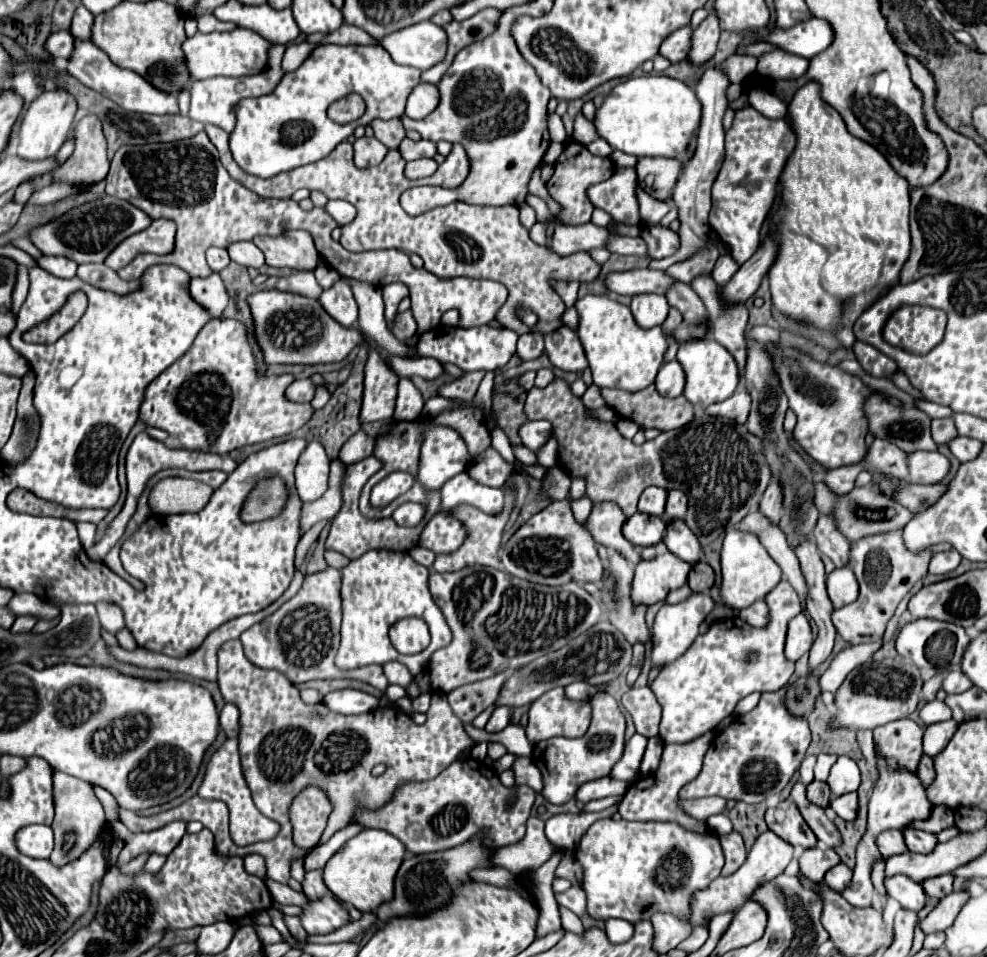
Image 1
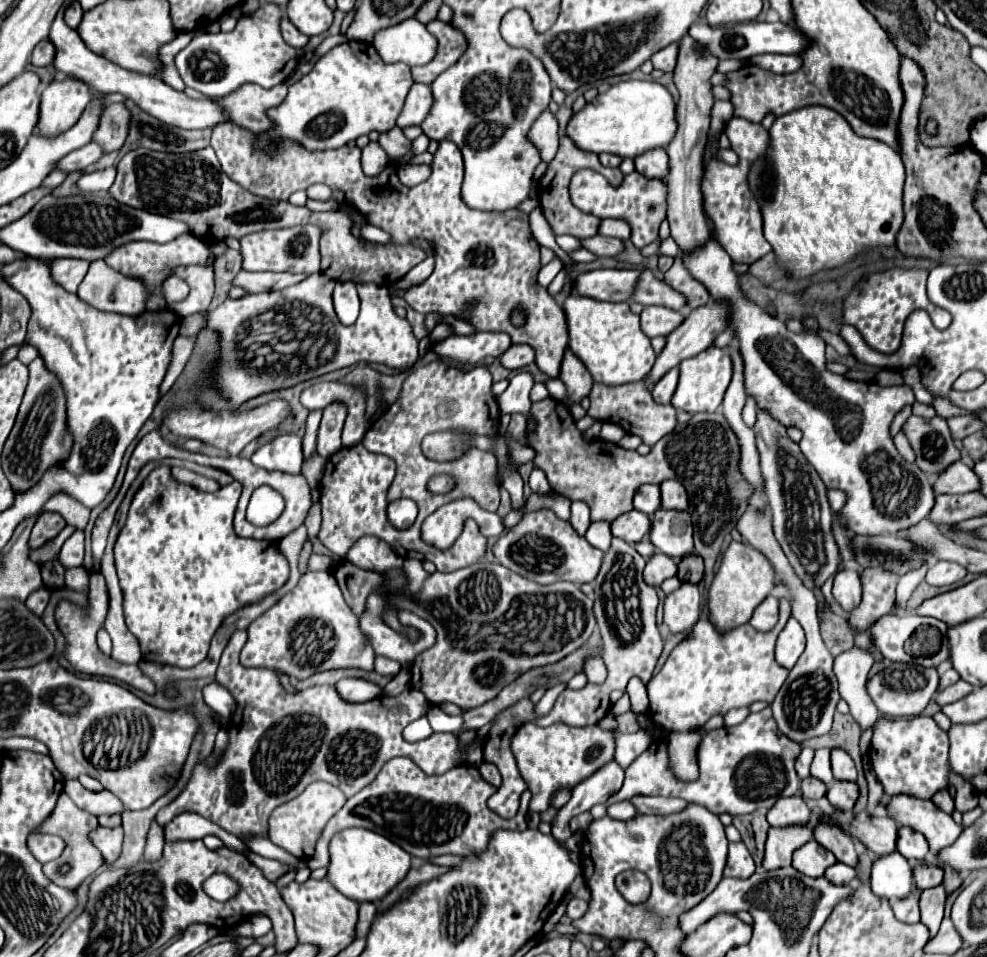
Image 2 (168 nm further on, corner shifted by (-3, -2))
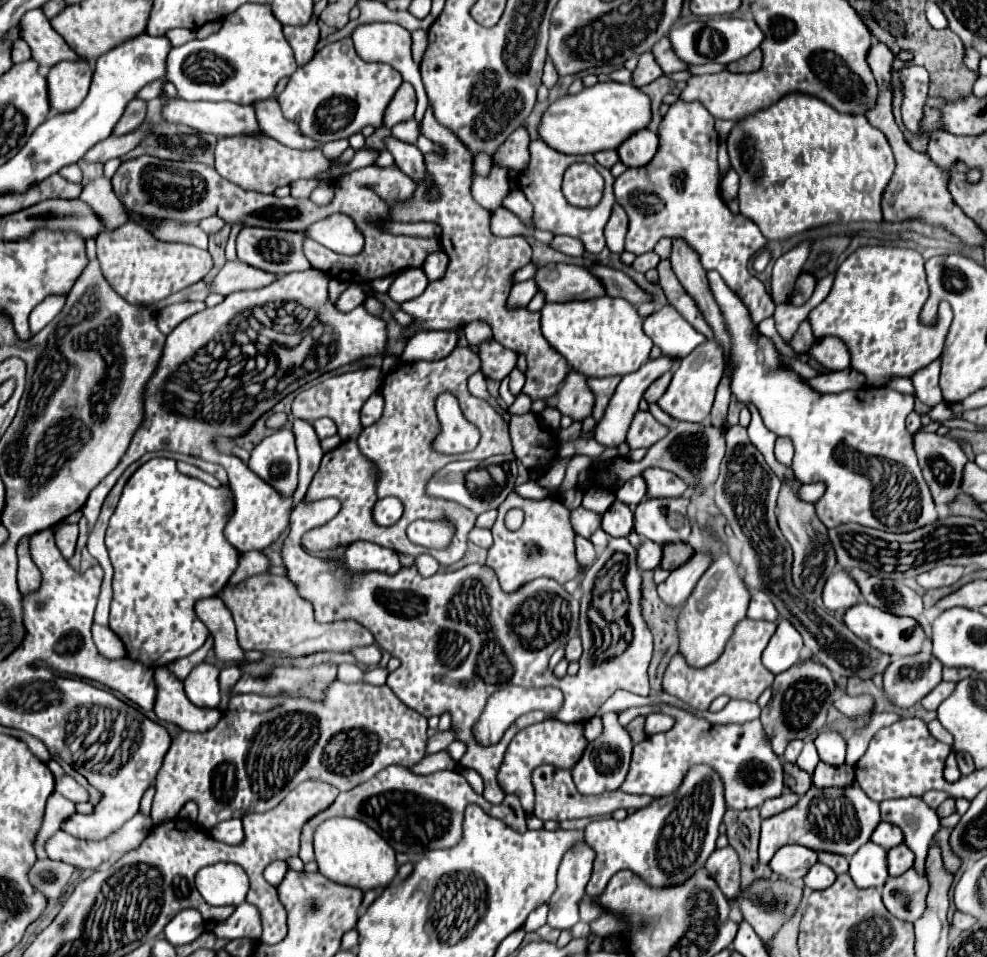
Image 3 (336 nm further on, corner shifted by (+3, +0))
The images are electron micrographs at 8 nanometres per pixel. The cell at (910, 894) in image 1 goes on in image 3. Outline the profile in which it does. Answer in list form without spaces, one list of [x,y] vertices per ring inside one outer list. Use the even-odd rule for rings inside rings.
[[[863,844],[849,858],[849,876],[859,888],[881,888],[887,880],[887,852],[877,844]]]

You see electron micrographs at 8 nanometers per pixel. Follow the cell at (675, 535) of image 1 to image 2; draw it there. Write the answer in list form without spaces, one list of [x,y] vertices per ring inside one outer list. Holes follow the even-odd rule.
[[[657,510],[651,518],[653,526],[649,532],[655,548],[675,560],[693,554],[693,524],[689,512]]]

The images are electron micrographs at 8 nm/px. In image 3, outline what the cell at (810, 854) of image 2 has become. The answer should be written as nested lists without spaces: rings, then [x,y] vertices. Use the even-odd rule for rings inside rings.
[[[783,846],[775,852],[769,862],[769,868],[789,880],[799,880],[807,874],[807,870],[817,862],[817,852],[799,846]]]

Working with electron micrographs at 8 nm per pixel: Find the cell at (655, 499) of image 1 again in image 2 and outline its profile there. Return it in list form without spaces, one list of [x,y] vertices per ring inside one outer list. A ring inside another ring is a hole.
[[[645,484],[637,488],[637,494],[633,498],[635,510],[653,516],[661,508],[661,488],[655,484]]]

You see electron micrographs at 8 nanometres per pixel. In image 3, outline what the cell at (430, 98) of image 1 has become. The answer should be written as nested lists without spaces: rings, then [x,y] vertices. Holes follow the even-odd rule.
[[[403,82],[399,86],[399,90],[395,92],[395,96],[391,98],[391,104],[387,106],[385,110],[385,116],[383,116],[383,126],[387,128],[393,128],[395,124],[399,122],[405,122],[405,120],[411,120],[413,118],[413,112],[415,112],[415,90],[411,88],[411,84]]]

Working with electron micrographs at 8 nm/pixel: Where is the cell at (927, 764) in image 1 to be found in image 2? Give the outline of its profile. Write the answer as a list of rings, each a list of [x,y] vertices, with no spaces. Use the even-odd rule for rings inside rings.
[[[945,788],[945,790],[939,790],[939,792],[935,792],[933,794],[933,798],[931,798],[939,808],[943,808],[947,814],[951,814],[953,810],[955,810],[955,806],[953,806],[953,798],[949,796],[949,790]]]

